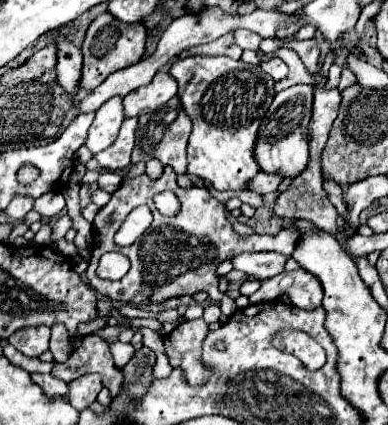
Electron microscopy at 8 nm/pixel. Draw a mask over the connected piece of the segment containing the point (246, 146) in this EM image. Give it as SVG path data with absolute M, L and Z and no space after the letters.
M229 57L177 59L171 65L169 73L177 79L179 99L193 121L193 131L187 147L187 175L197 175L209 181L217 191L249 191L249 181L261 171L255 159L255 143L261 119L275 97L275 79L269 77L259 65L247 65Z

